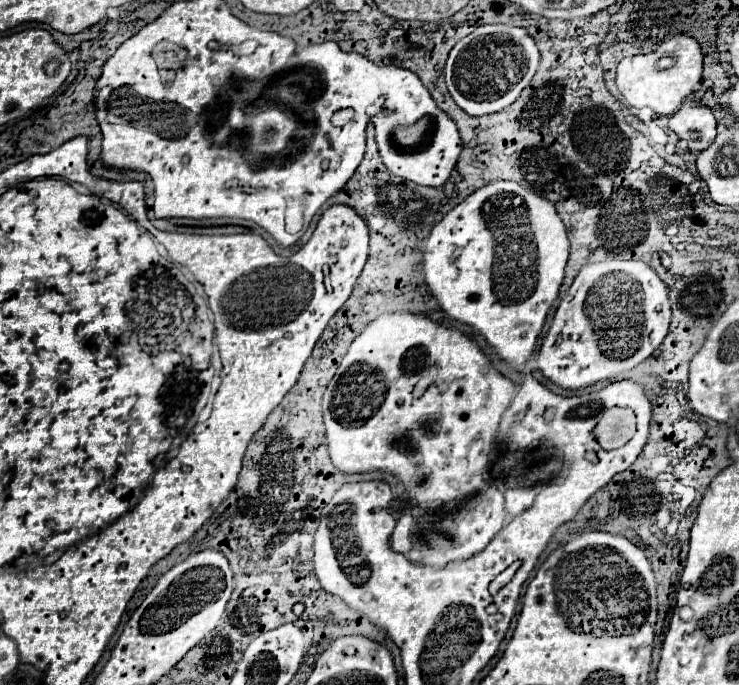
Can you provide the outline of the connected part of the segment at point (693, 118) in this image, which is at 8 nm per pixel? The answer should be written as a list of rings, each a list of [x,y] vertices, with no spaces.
[[[684,102],[682,108],[668,120],[672,132],[688,142],[692,154],[702,152],[716,138],[716,118],[708,106],[698,102]]]

